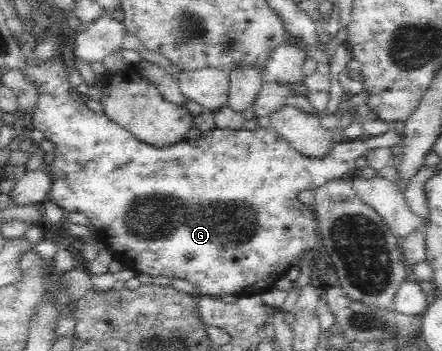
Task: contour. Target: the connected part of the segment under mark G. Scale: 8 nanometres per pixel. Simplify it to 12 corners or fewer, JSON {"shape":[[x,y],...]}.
{"shape":[[65,41],[18,70],[48,200],[124,269],[256,295],[318,250],[303,158],[269,124],[155,148],[87,108]]}

